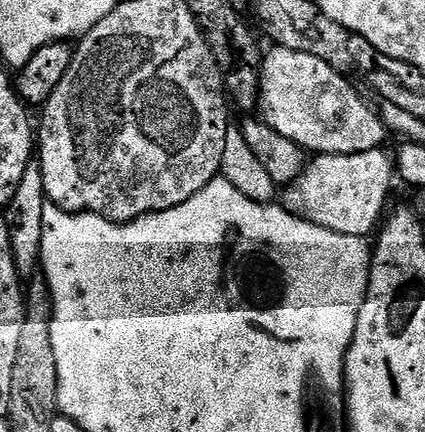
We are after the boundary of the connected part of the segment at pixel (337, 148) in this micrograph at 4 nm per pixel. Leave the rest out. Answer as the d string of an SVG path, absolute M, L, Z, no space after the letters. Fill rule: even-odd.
M279 45L271 48L273 51L265 52L261 60L260 97L258 109L261 118L270 125L270 129L278 129L282 137L290 137L303 147L305 152L319 155L342 155L365 153L367 150L383 148L386 128L380 117L380 112L371 107L362 96L356 92L349 76L343 71L336 71L322 57L314 57L310 53L302 53L294 49L286 49Z

